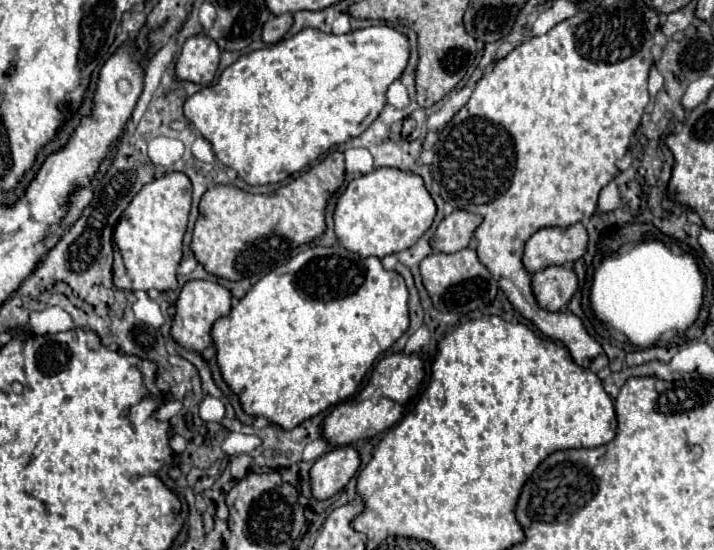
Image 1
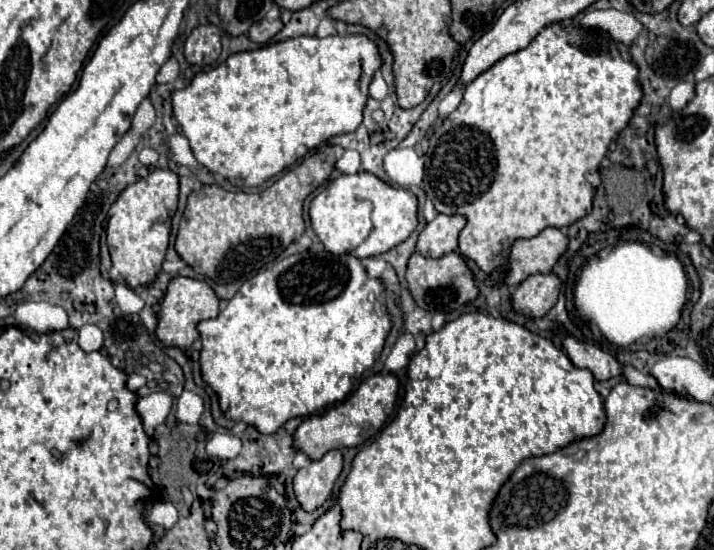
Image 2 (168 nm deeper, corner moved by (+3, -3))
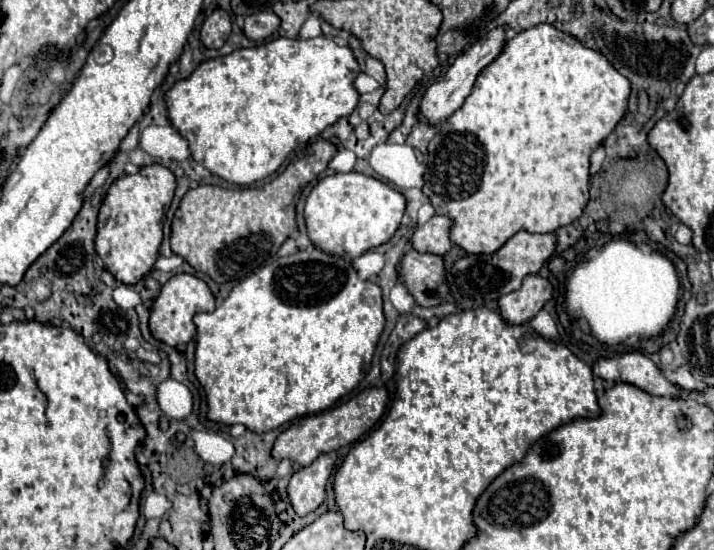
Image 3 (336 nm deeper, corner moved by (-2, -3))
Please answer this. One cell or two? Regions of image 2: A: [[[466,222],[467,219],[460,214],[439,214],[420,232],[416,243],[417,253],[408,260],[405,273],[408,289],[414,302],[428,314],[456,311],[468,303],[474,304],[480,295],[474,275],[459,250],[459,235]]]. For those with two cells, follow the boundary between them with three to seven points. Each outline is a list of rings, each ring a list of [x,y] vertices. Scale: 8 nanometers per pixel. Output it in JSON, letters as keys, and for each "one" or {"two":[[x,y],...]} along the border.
{"A":{"two":[[458,250],[438,257],[423,256],[417,252]]}}

